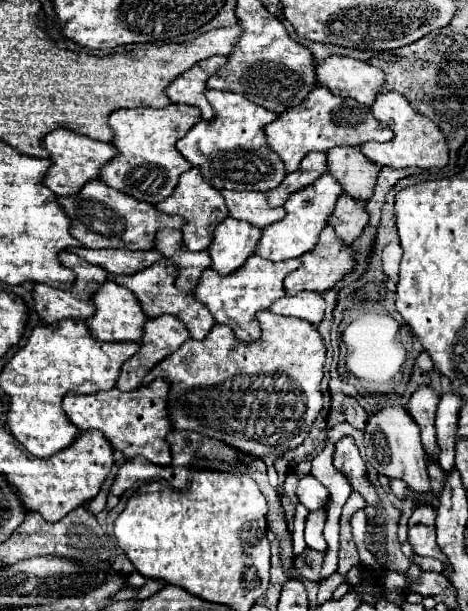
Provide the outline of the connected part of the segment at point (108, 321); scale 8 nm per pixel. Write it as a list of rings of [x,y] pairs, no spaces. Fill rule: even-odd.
[[[115,281],[101,285],[93,297],[97,313],[87,321],[91,333],[99,341],[139,341],[147,315],[139,307],[139,299],[119,287]]]

